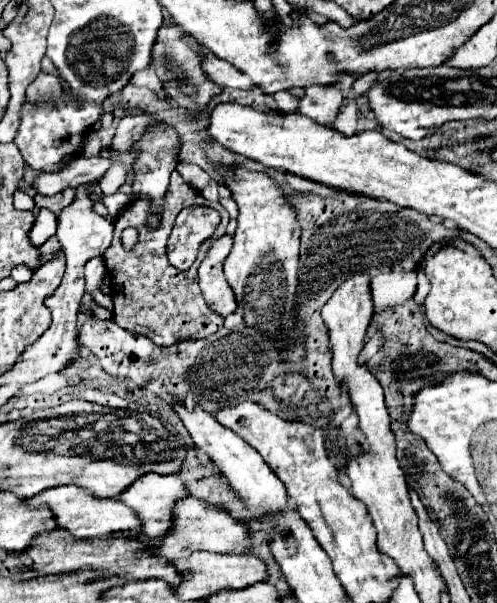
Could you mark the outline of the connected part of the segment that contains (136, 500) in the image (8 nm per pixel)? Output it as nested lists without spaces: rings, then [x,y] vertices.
[[[149,472],[147,476],[141,476],[139,480],[135,480],[135,484],[131,484],[131,488],[125,488],[115,500],[127,504],[129,508],[135,508],[135,512],[139,512],[139,520],[143,520],[143,528],[141,532],[147,536],[163,536],[171,530],[171,510],[173,504],[179,498],[185,498],[185,484],[181,480],[179,474],[173,476],[159,476],[155,472]]]

